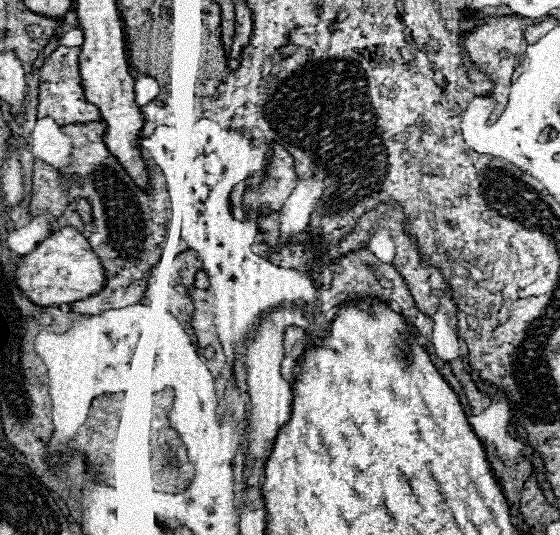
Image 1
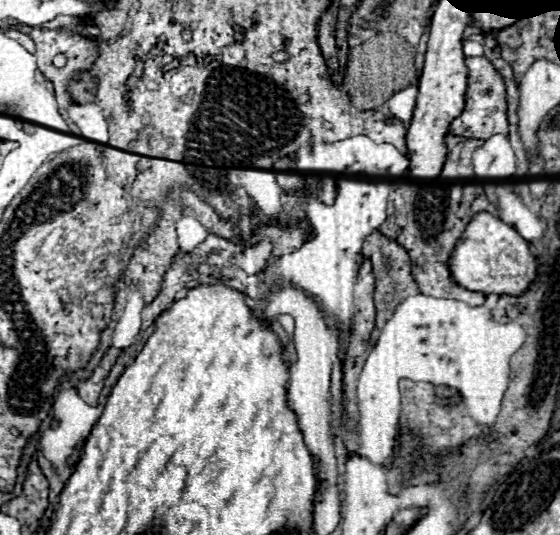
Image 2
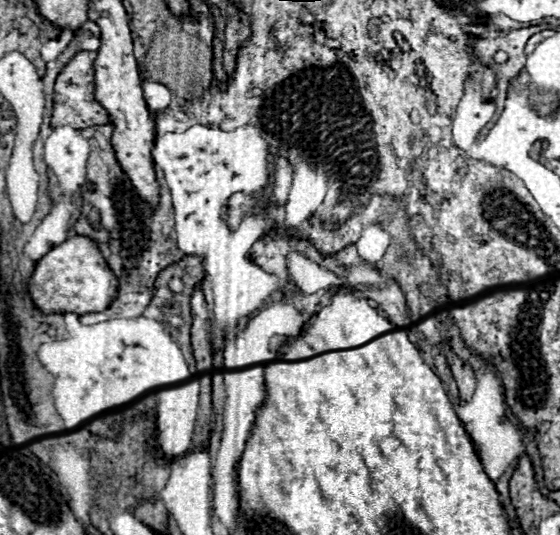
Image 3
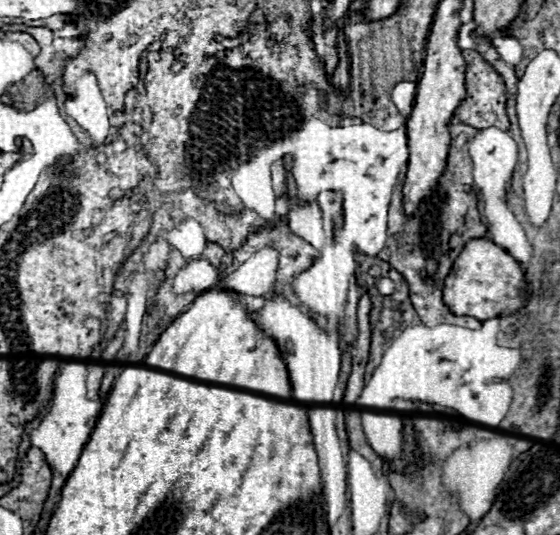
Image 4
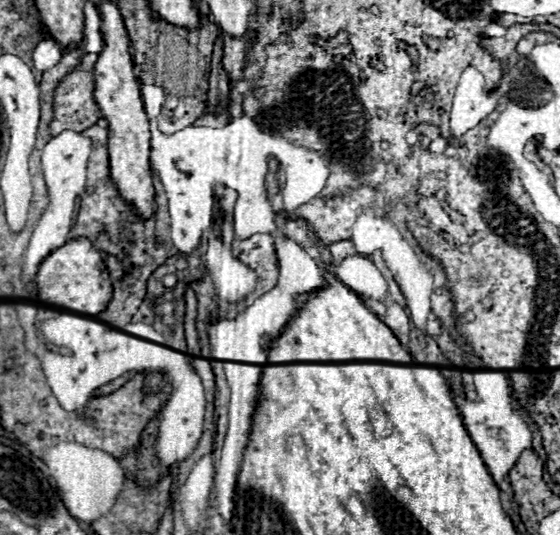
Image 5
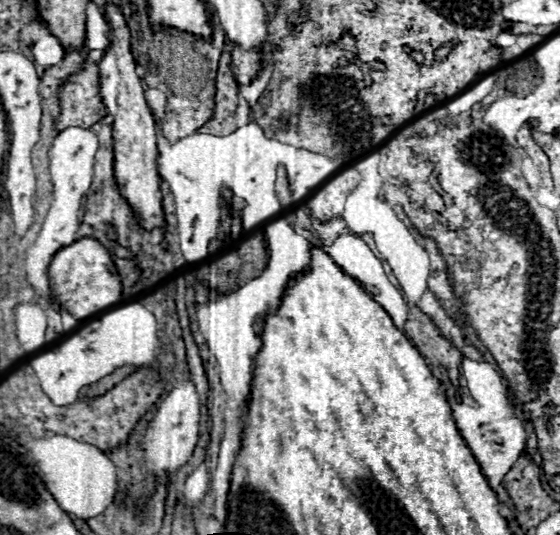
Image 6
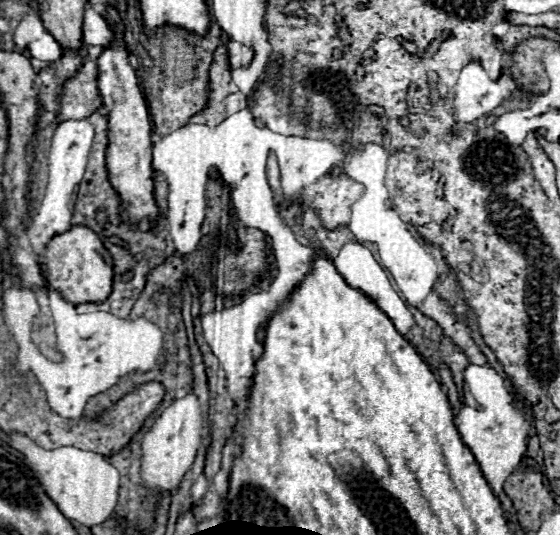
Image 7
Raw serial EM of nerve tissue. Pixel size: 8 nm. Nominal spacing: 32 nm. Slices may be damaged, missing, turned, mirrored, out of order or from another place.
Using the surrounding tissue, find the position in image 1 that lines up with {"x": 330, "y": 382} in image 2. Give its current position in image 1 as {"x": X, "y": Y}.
{"x": 245, "y": 392}

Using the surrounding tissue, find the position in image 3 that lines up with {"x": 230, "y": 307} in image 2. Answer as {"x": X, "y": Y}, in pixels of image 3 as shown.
{"x": 334, "y": 326}

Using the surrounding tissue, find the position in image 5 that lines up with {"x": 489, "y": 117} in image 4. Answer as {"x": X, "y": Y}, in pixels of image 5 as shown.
{"x": 68, "y": 120}

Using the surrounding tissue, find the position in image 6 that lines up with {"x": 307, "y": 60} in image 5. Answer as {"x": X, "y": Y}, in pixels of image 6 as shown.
{"x": 313, "y": 64}

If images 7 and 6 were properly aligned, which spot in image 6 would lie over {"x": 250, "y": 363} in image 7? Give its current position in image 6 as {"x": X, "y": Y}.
{"x": 245, "y": 356}

